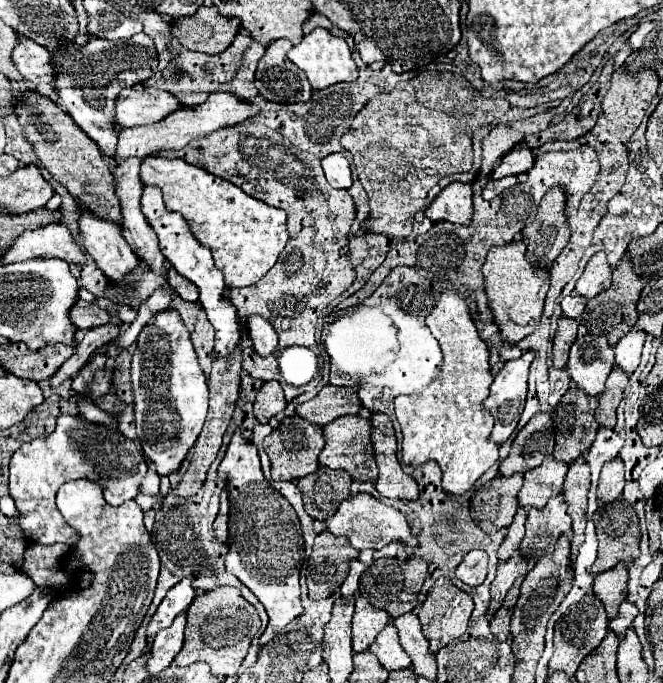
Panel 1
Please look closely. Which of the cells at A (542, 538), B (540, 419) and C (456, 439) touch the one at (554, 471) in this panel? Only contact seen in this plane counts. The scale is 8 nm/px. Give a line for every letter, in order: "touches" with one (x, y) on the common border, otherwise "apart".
A: touches (545, 504)
B: touches (538, 465)
C: apart

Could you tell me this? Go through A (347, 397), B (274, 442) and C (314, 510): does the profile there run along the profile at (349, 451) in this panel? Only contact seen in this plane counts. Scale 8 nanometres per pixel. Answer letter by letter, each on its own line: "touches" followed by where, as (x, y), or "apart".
A: touches (339, 417)
B: touches (323, 445)
C: touches (337, 468)

